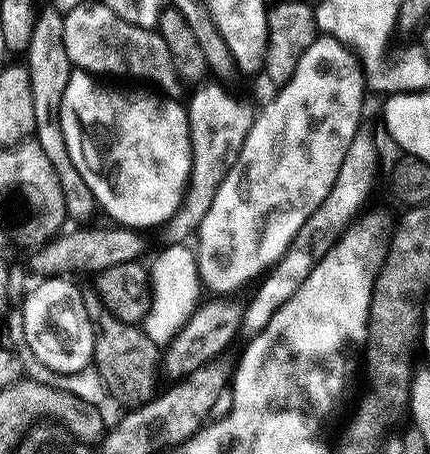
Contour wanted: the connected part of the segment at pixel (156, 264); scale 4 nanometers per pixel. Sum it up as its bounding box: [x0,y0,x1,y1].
[143,243,201,343]

